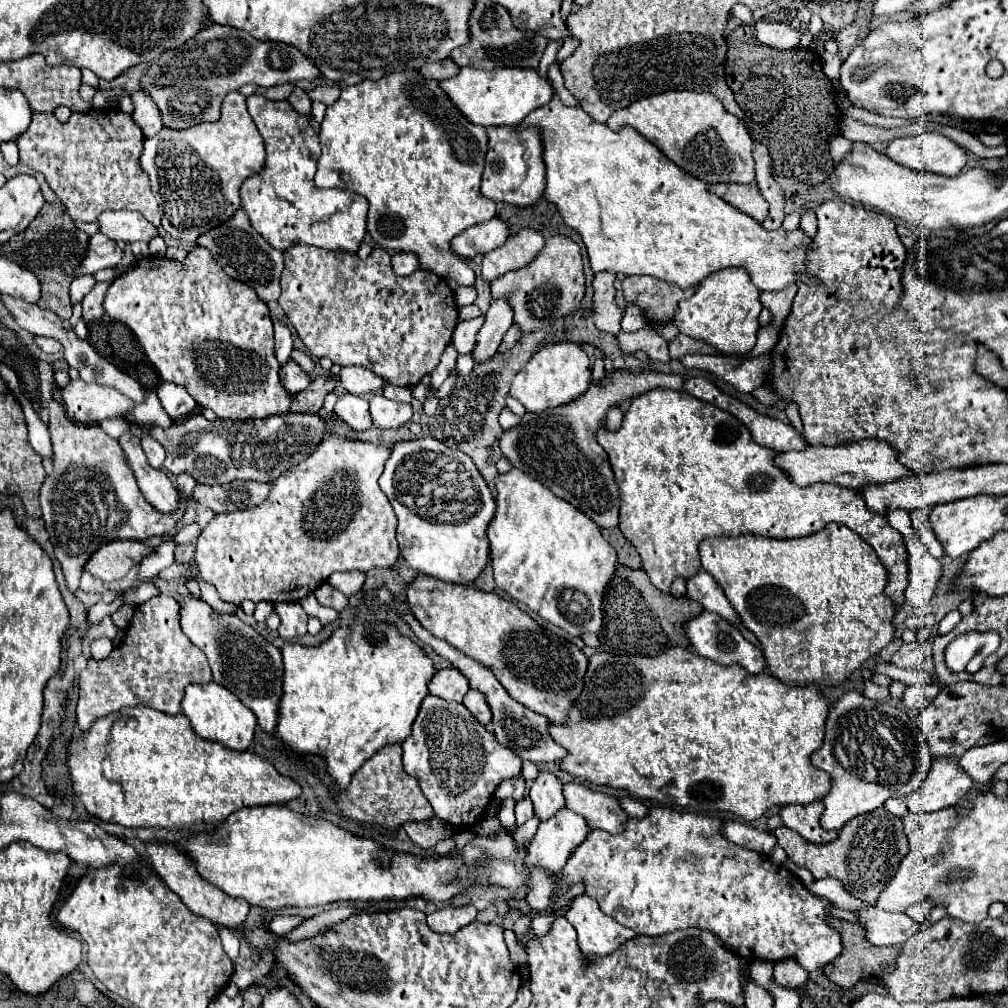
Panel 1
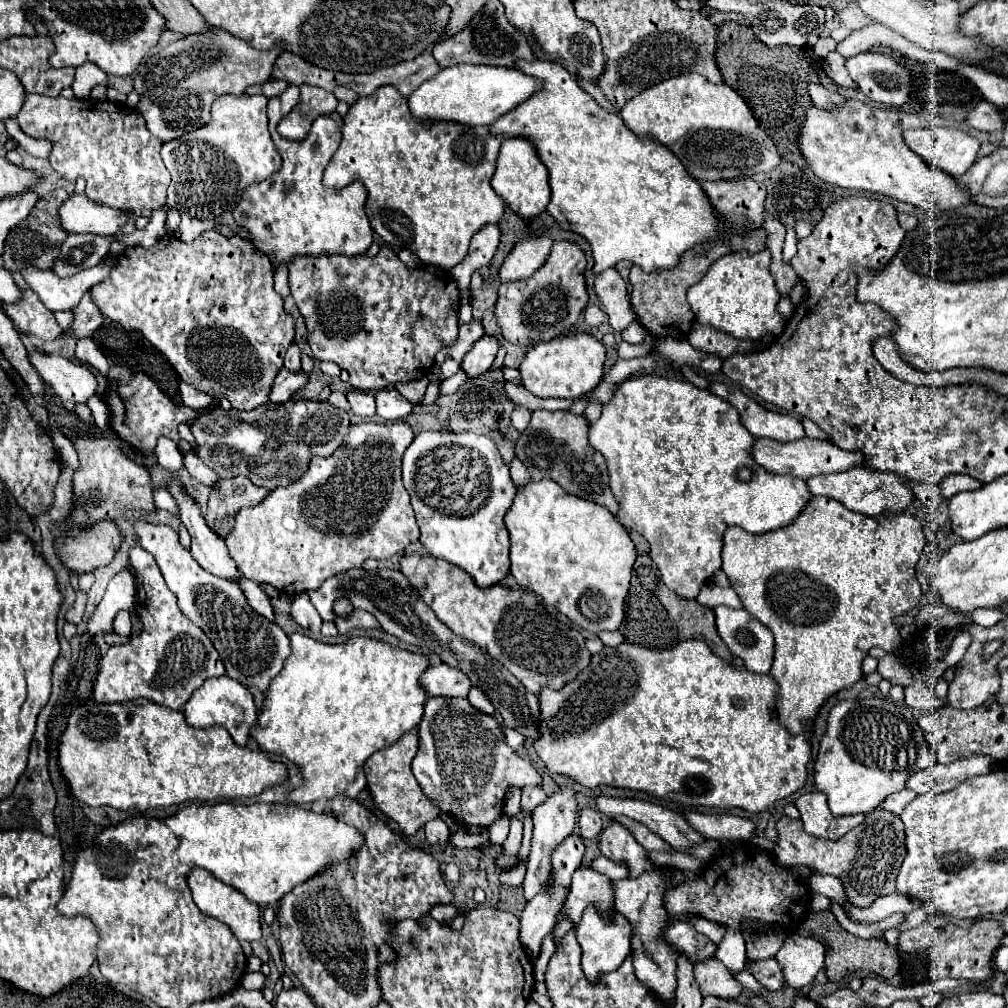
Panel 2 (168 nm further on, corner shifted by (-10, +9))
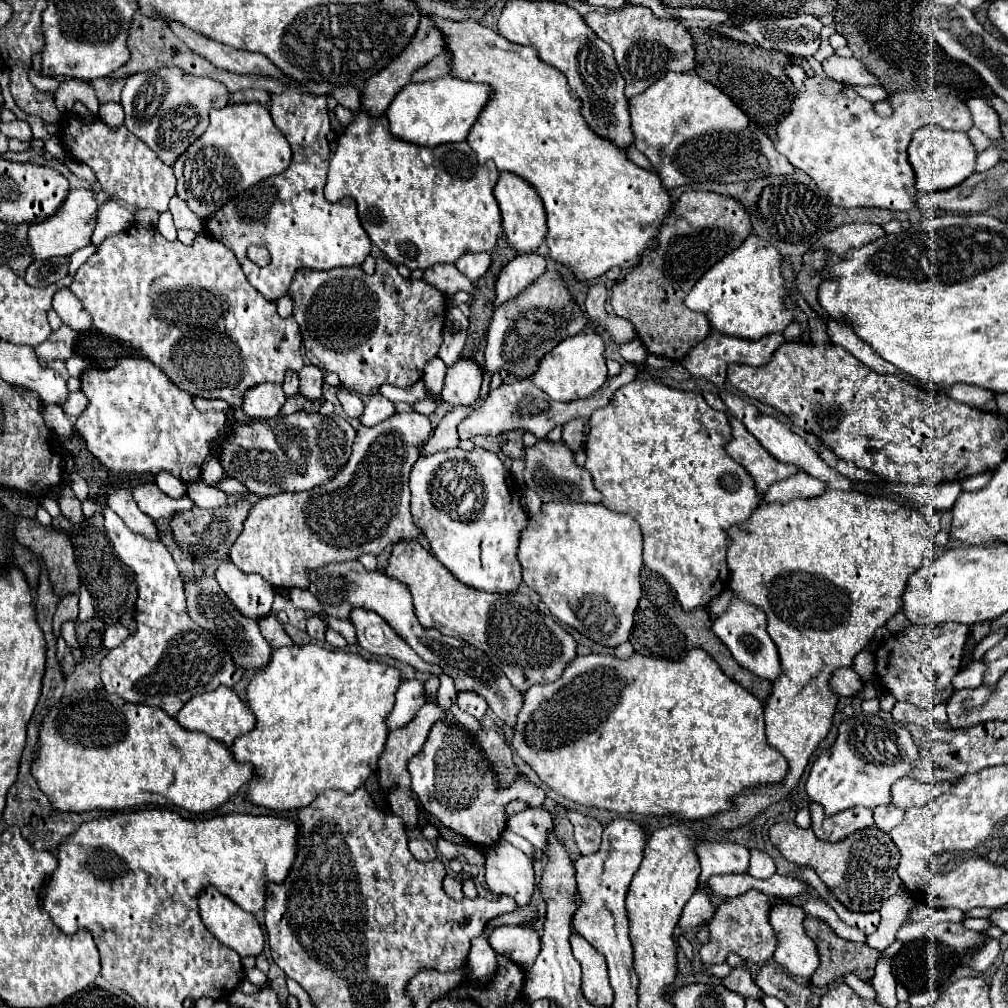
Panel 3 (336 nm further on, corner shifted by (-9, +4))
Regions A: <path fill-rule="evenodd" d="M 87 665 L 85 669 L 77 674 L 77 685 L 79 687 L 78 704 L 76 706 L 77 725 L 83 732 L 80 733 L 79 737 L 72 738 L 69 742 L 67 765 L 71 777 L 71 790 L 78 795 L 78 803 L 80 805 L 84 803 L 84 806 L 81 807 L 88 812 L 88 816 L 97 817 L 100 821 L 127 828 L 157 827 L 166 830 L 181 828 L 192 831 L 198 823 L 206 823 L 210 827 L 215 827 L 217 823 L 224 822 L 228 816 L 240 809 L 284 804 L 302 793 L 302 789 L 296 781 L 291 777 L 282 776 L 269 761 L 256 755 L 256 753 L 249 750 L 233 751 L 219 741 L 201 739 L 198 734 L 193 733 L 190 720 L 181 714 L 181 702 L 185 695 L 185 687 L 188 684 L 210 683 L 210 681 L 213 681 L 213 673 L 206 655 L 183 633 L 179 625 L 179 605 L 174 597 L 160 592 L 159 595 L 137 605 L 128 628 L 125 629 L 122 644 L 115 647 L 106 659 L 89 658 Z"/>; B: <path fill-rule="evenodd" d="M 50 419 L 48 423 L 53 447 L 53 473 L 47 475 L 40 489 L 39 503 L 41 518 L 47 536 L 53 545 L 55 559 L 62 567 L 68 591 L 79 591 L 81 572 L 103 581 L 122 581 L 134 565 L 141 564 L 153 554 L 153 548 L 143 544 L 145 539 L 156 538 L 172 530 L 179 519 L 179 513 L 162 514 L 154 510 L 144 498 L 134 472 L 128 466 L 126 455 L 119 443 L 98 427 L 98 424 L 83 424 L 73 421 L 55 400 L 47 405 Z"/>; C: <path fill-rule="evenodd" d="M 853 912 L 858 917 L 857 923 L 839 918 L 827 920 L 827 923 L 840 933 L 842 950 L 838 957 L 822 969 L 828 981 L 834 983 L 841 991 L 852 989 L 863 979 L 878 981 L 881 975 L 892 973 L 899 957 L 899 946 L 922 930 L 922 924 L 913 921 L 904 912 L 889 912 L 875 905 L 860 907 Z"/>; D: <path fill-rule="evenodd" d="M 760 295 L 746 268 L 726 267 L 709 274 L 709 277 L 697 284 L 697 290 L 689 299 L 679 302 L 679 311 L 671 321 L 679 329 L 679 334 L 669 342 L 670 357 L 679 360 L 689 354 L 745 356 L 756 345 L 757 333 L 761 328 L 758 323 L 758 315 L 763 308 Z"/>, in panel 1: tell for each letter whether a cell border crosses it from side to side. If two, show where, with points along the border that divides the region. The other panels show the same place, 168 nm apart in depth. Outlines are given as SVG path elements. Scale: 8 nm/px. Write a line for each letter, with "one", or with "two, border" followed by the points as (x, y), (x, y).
A: two, border (180, 714), (168, 714), (145, 705), (125, 706), (118, 711), (101, 716), (83, 732)
B: two, border (141, 542), (131, 538), (117, 538), (107, 541), (89, 555), (82, 565), (83, 571)
C: two, border (856, 923), (855, 925), (862, 935), (871, 944), (898, 946)
D: two, border (679, 333), (694, 336), (711, 344), (720, 354)

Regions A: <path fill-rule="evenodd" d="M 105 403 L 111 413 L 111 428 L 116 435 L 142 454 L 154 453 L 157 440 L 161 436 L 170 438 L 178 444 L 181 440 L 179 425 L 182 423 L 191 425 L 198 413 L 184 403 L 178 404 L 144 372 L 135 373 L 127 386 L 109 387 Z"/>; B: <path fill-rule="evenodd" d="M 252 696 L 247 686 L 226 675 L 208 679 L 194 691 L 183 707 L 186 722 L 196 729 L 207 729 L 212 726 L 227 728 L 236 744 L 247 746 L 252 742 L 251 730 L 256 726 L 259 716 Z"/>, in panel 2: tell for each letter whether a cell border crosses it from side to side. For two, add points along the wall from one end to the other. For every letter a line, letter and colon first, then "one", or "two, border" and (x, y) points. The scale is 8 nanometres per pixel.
A: one
B: one

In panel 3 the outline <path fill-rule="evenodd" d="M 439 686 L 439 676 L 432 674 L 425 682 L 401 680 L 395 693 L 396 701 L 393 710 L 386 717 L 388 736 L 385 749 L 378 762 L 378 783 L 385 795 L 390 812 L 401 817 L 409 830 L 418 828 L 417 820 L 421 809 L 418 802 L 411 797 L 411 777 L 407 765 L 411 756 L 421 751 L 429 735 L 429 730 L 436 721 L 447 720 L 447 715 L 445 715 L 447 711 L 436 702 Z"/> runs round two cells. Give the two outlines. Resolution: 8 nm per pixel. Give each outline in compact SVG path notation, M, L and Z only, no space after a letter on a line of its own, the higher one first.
M431 674L428 681L423 684L425 705L421 706L413 721L410 721L406 727L388 732L385 749L378 762L378 783L382 793L385 795L387 807L390 812L403 819L406 828L409 830L418 828L417 820L421 809L418 802L411 797L411 777L409 776L407 765L411 756L421 751L429 735L429 730L435 725L436 721L447 720L447 715L445 715L447 711L443 710L436 702L439 686L439 676Z
M401 680L395 693L393 710L386 717L388 732L406 727L425 705L423 684L419 680Z

